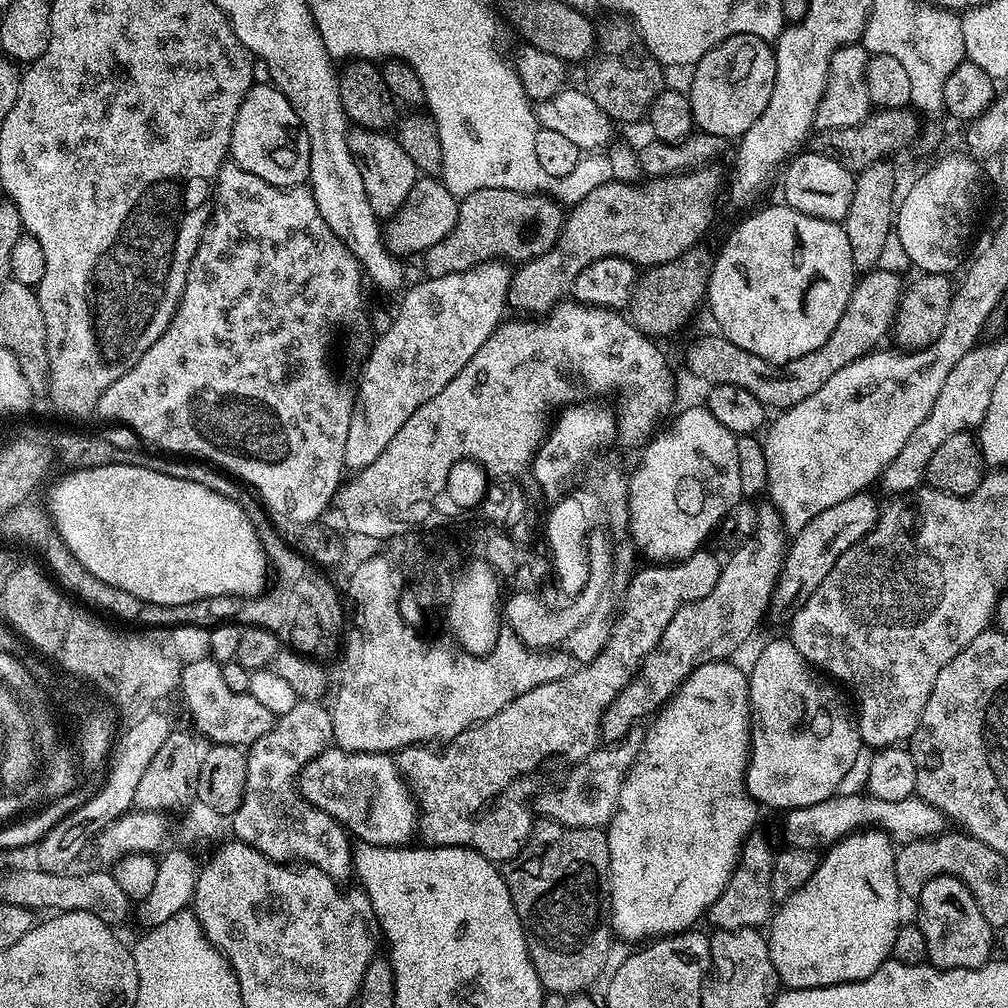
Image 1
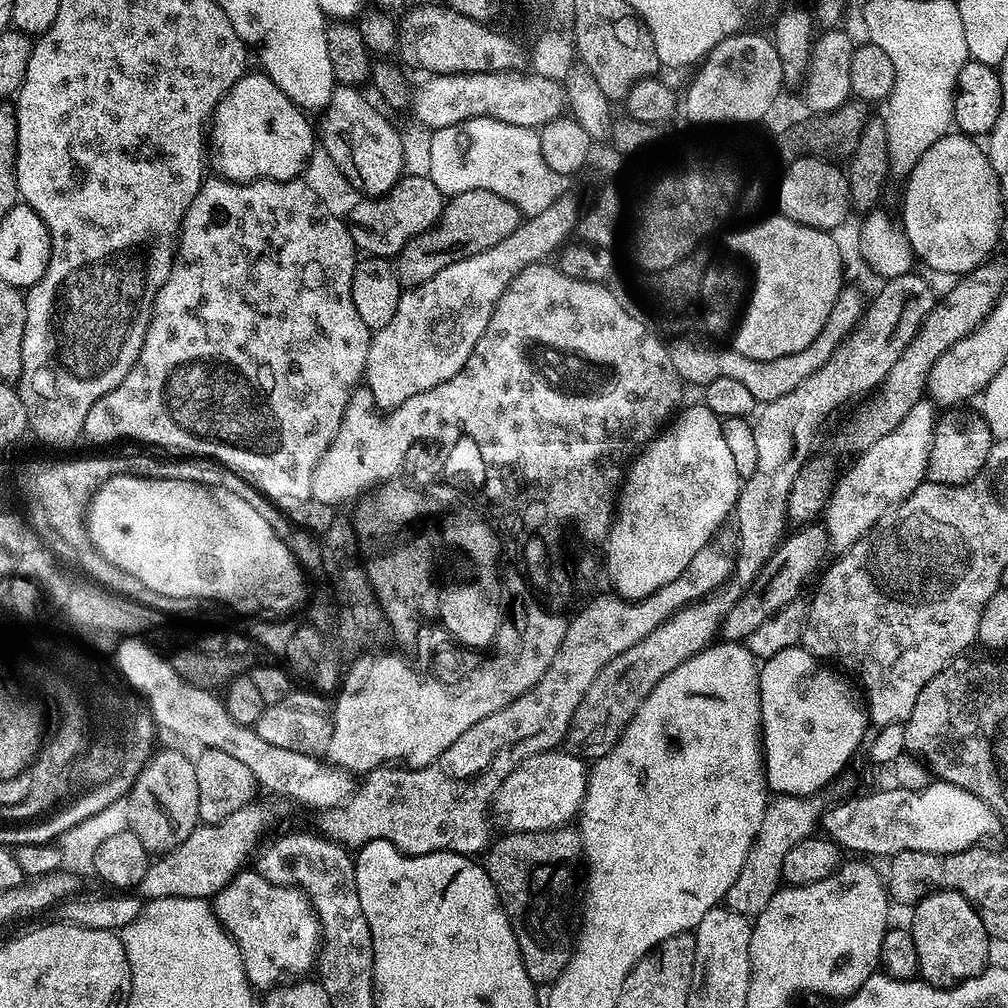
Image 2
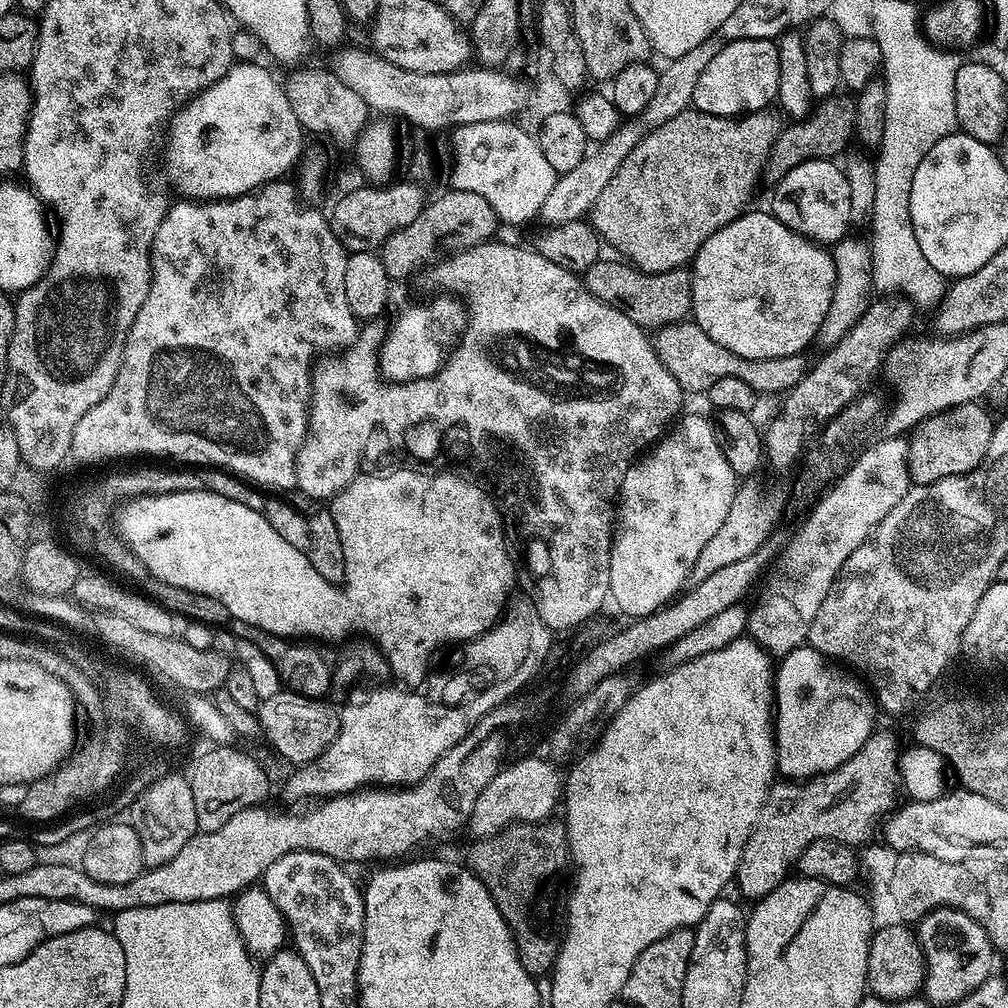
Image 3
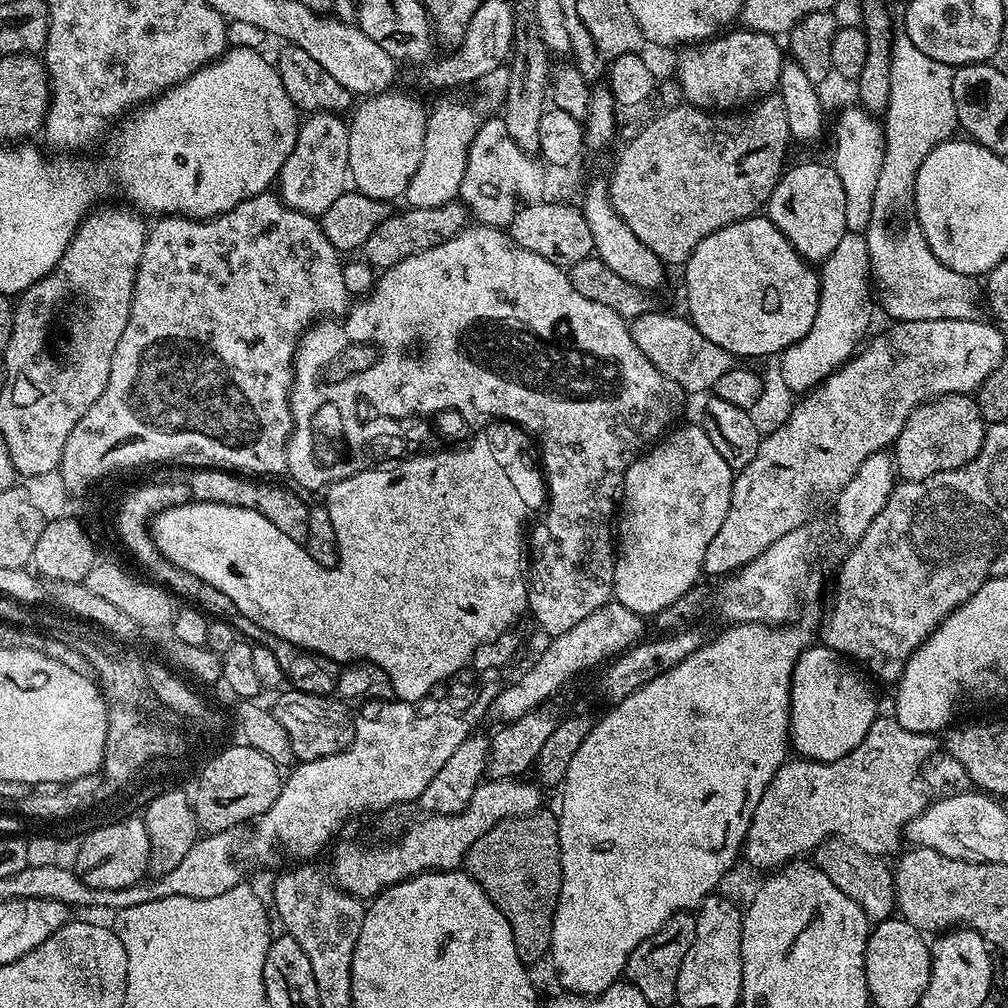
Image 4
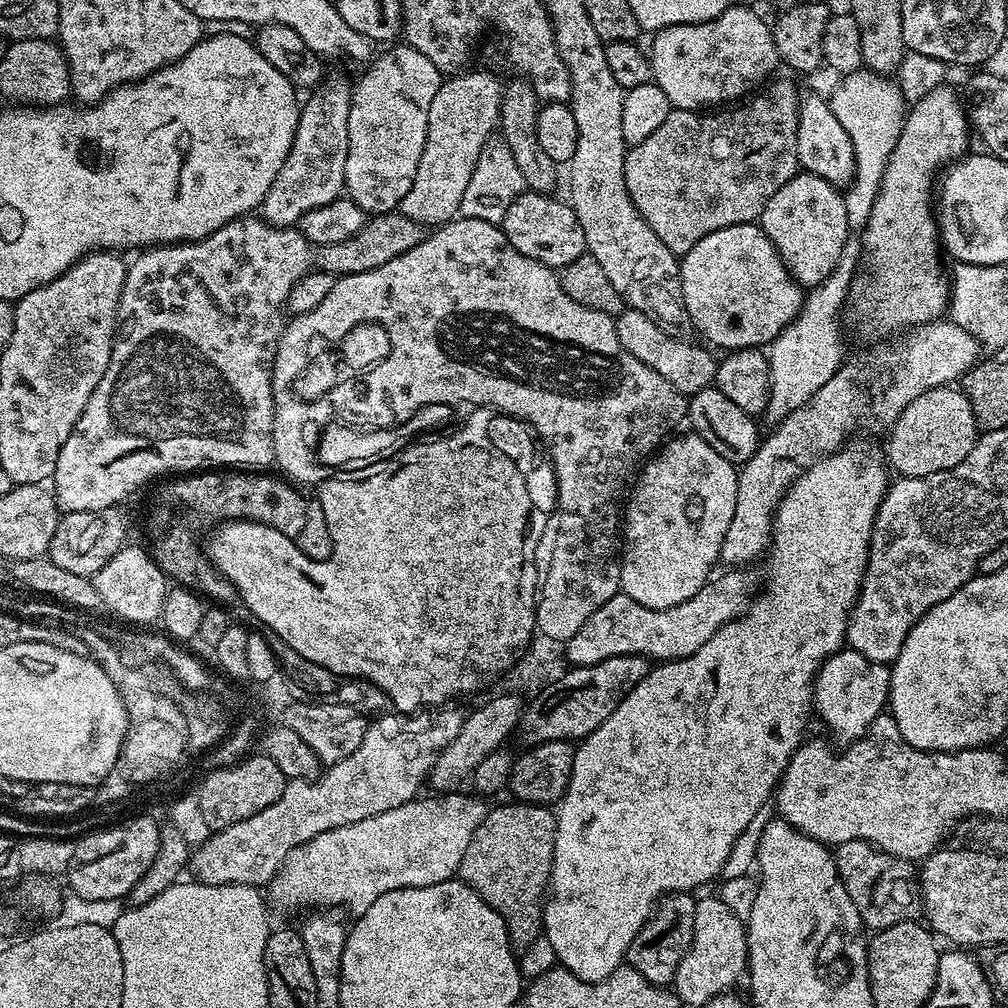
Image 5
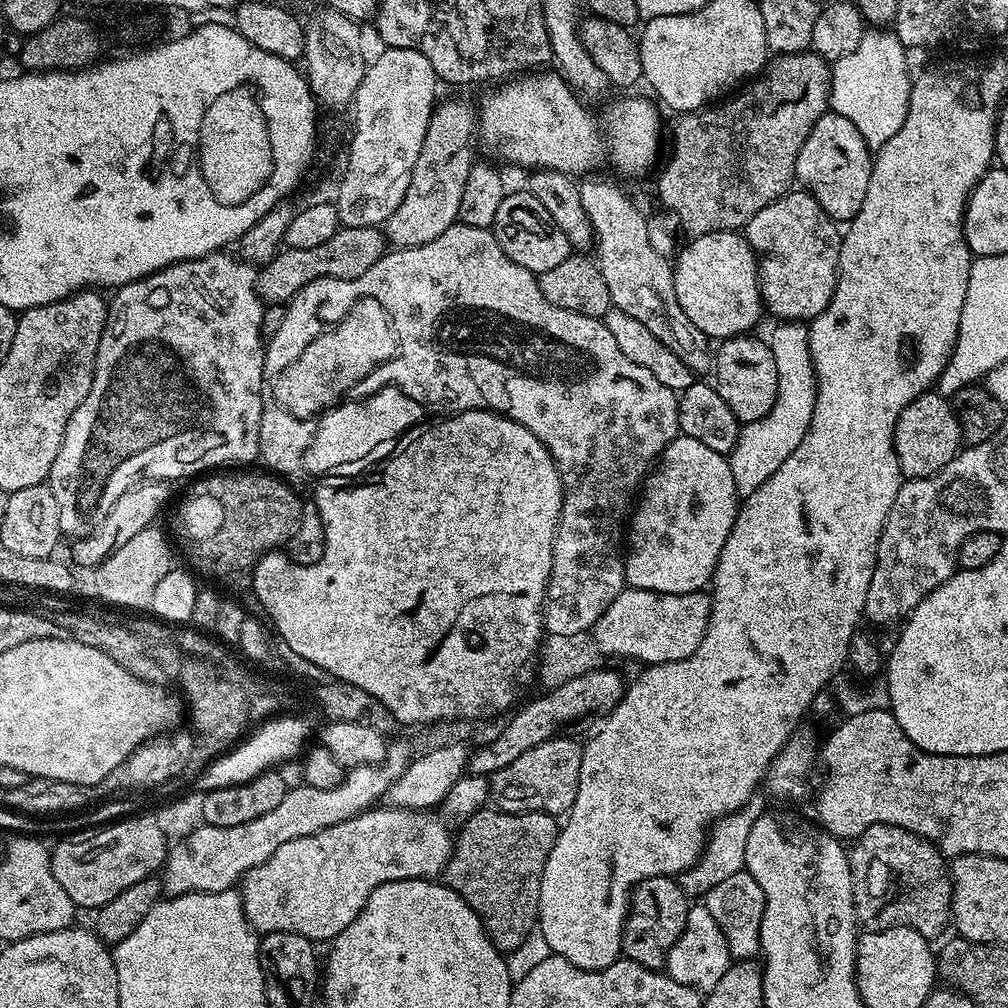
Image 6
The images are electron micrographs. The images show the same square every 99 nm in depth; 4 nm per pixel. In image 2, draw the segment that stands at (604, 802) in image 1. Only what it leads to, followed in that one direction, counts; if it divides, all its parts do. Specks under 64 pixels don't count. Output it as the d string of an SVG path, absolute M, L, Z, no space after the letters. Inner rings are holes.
M553 750L534 754L523 760L519 768L515 768L496 792L495 811L508 816L508 828L514 832L545 832L551 828L562 828L571 825L580 815L585 804L588 790L590 768L579 756L571 751Z

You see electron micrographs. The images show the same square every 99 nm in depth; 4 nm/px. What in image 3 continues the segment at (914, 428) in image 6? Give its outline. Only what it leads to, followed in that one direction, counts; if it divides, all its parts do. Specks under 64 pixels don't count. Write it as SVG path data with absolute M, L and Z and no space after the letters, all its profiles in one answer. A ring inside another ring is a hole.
M980 402L959 404L916 425L910 438L908 457L908 473L913 485L938 482L951 476L964 476L980 466L990 446L994 427L994 420L988 417L982 405Z

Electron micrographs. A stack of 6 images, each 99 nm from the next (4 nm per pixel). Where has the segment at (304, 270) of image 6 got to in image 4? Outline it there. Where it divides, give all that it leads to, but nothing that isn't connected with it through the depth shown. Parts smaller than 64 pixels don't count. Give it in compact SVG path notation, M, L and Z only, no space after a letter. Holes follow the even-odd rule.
M453 202L446 206L434 208L410 208L405 207L404 212L389 214L366 238L362 249L362 255L376 267L376 270L383 270L402 262L404 258L410 258L410 254L418 254L422 250L430 250L432 246L438 246L454 234L461 232L463 228L469 227L470 213L463 203Z

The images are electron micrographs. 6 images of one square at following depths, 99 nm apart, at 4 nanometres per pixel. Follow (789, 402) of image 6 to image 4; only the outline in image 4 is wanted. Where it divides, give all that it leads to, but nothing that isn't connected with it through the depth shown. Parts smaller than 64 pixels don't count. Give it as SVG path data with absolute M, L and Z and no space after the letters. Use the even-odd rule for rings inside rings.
M848 231L842 242L838 242L838 246L834 246L832 253L822 261L819 274L820 301L814 326L810 326L810 330L797 344L791 344L778 356L780 376L790 391L800 392L796 394L807 393L840 365L851 360L865 339L864 331L872 320L874 292L870 287L870 246L864 233Z

